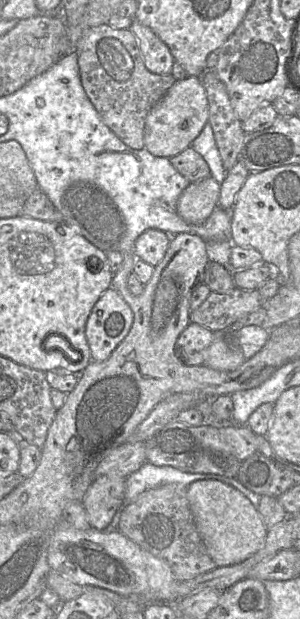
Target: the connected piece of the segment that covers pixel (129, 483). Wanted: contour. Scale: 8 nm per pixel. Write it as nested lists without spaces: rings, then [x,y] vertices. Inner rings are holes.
[[[145,462],[140,469],[125,478],[123,504],[116,511],[109,526],[103,531],[118,531],[120,517],[124,508],[133,503],[144,491],[170,483],[188,486],[198,480],[216,480],[227,484],[241,492],[256,508],[258,506],[260,496],[246,488],[236,478],[216,474],[189,473],[171,466],[156,466]]]

